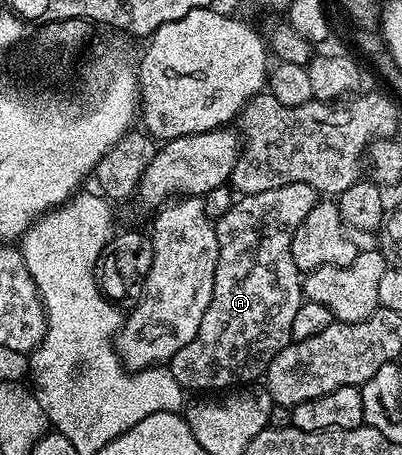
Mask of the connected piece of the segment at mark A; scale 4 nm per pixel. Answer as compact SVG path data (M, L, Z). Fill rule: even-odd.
M295 182L275 190L263 190L263 194L234 199L227 214L216 220L219 262L215 266L211 306L207 306L207 314L203 314L203 322L199 322L199 334L195 334L195 338L191 338L191 342L176 352L167 364L169 373L175 382L179 382L182 390L213 394L218 390L232 390L260 381L275 354L291 343L291 321L303 303L303 273L295 266L295 258L291 258L289 247L299 222L311 214L318 199L319 194L311 185Z

